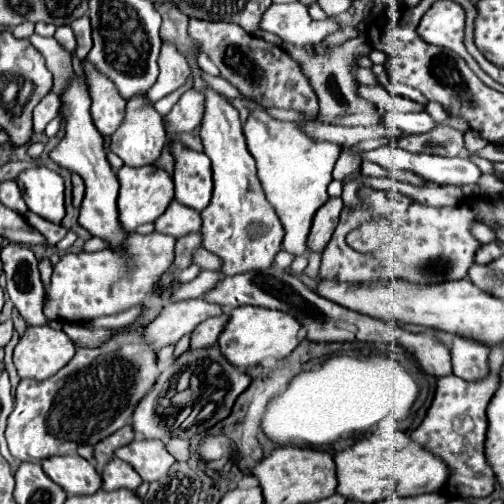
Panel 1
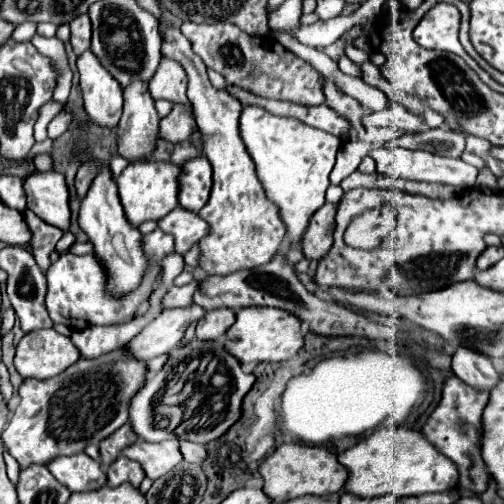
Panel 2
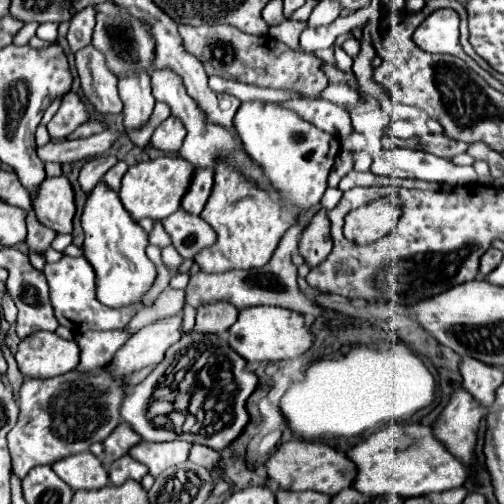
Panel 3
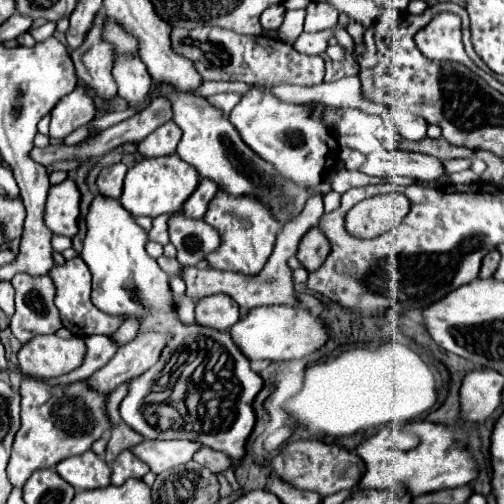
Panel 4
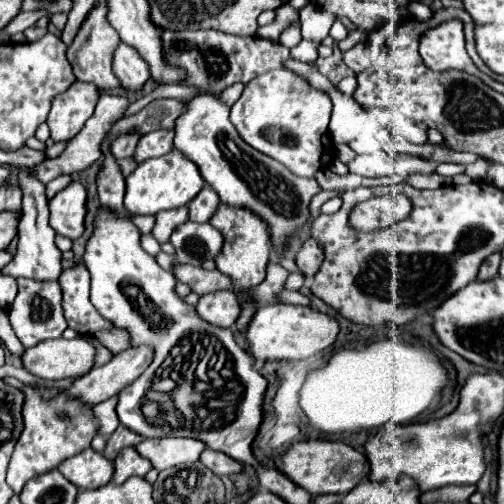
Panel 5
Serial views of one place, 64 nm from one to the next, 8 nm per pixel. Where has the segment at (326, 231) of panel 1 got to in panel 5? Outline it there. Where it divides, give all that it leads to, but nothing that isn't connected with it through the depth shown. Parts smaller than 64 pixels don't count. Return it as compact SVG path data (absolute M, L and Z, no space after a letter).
M306 238L306 242L302 244L302 248L296 254L296 266L306 278L312 278L318 272L322 258L324 258L324 252L322 252L320 244L316 244L316 240Z

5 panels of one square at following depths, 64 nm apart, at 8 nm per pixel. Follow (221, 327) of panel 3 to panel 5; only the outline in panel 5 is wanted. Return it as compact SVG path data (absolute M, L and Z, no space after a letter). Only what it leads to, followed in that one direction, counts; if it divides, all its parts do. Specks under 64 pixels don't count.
M220 290L220 292L204 294L196 310L206 322L214 326L232 328L236 324L236 316L240 314L240 304L238 298L232 294L232 290Z

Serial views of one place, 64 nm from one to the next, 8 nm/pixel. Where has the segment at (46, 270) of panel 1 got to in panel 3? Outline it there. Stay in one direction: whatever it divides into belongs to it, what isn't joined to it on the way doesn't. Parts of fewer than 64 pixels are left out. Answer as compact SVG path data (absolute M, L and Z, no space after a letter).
M30 210L28 212L28 238L26 238L26 244L36 250L36 252L46 252L50 248L50 242L54 240L54 232L50 228L42 228L42 224L38 222L38 218L34 216L34 212Z

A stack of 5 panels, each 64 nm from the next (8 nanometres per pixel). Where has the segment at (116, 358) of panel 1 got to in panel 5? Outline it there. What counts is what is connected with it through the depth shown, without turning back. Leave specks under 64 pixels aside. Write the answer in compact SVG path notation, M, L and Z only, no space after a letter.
M24 386L26 394L24 402L24 430L20 440L16 442L10 466L8 466L8 486L20 494L24 484L48 470L54 470L62 460L74 456L82 448L90 446L90 440L96 436L96 422L92 416L92 408L80 408L80 404L72 404L72 400L56 400L56 404L44 404L40 400L40 390L34 386Z

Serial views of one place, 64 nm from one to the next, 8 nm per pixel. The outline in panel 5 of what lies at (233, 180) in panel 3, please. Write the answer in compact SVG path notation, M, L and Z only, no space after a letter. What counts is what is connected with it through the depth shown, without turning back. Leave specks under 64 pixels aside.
M220 204L210 224L216 226L224 236L224 248L220 256L216 256L218 270L232 280L232 288L236 292L248 294L266 278L266 264L270 254L268 226L264 226L258 216L252 216L252 212L244 212L240 208L224 208L224 204Z

